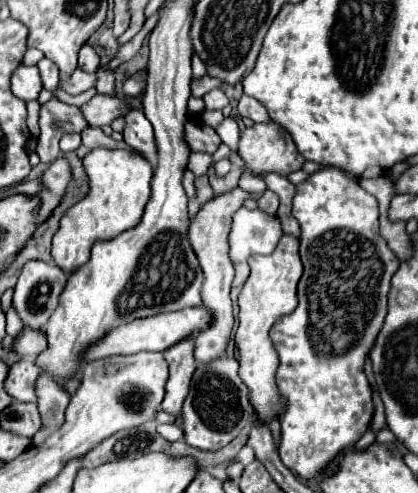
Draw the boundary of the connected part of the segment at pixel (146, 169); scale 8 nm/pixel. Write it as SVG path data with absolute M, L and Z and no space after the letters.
M94 149L90 155L86 155L84 167L90 177L90 193L80 203L76 203L74 207L70 207L66 211L66 215L60 221L60 229L52 241L52 259L66 275L74 273L78 267L82 267L90 259L90 249L94 247L96 241L114 239L116 235L124 233L126 229L136 227L140 223L144 207L150 199L152 165L138 153L130 153L130 151L122 151L122 149Z

